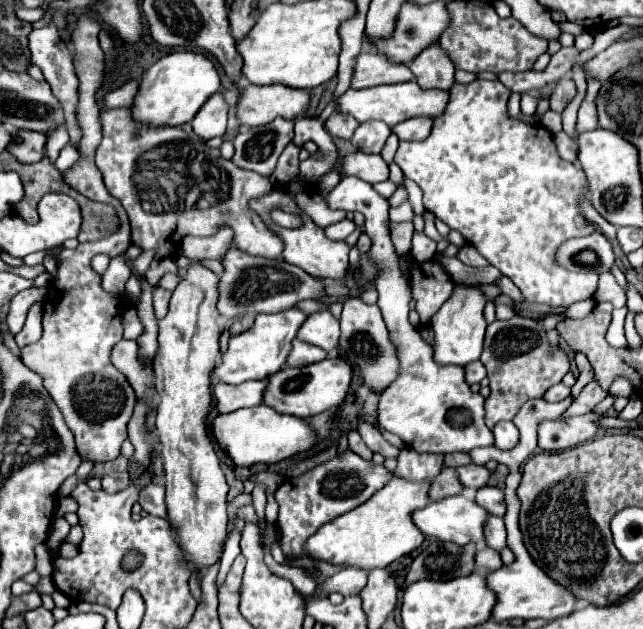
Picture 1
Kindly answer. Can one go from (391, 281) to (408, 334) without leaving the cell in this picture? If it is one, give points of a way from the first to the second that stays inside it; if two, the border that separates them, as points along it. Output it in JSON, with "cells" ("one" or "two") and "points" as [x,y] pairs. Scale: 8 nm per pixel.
{"cells":"one","points":[[395,308]]}

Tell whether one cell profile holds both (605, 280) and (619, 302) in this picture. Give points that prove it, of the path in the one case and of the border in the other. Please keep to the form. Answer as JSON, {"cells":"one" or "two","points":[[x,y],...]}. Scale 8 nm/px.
{"cells":"one","points":[[615,291]]}

